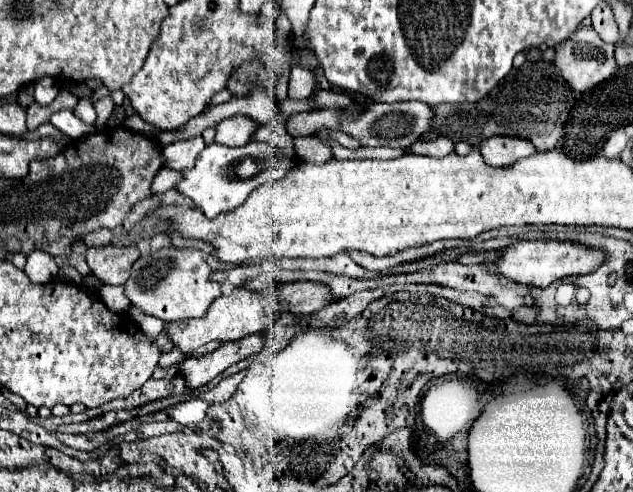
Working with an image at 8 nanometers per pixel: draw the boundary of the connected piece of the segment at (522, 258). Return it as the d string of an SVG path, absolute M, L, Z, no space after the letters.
M521 241L511 247L503 249L501 259L495 263L495 269L499 275L509 277L517 283L535 285L535 287L547 287L553 281L571 277L571 275L587 275L595 271L603 263L603 255L599 251L591 251L591 247L583 247L581 243L571 241Z

